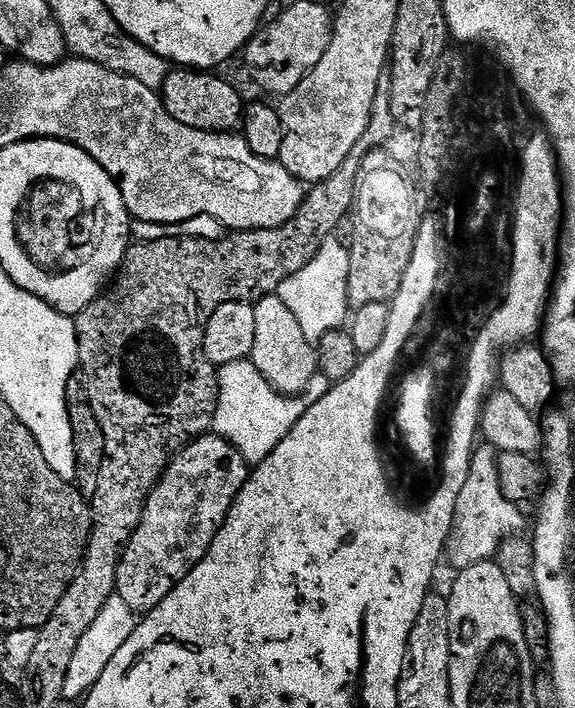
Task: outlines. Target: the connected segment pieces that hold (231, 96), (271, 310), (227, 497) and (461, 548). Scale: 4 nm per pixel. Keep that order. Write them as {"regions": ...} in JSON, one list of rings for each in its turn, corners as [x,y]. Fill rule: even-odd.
{"regions":[[[[177,67],[169,71],[164,84],[158,89],[170,118],[203,132],[236,132],[244,123],[246,100],[232,84],[208,70],[189,70]]],[[[279,295],[263,296],[254,304],[254,350],[250,357],[250,363],[257,368],[270,382],[270,386],[283,396],[298,396],[308,390],[308,383],[318,374],[317,349],[308,344],[302,329],[298,324],[298,318],[290,314],[290,306],[282,302]]],[[[215,434],[198,437],[172,458],[167,470],[161,474],[160,481],[154,486],[142,518],[120,556],[115,595],[120,596],[132,612],[147,614],[157,608],[162,598],[170,595],[178,582],[182,582],[182,578],[186,578],[186,574],[190,574],[190,570],[194,570],[194,566],[206,558],[206,550],[210,550],[249,475],[250,466],[240,451],[224,437]]],[[[484,442],[472,454],[470,474],[462,485],[462,494],[458,494],[456,516],[452,519],[452,532],[448,536],[446,560],[456,570],[469,568],[484,560],[492,560],[504,540],[519,536],[525,530],[524,516],[517,505],[512,504],[502,494],[498,482],[498,453],[491,444]]]]}

